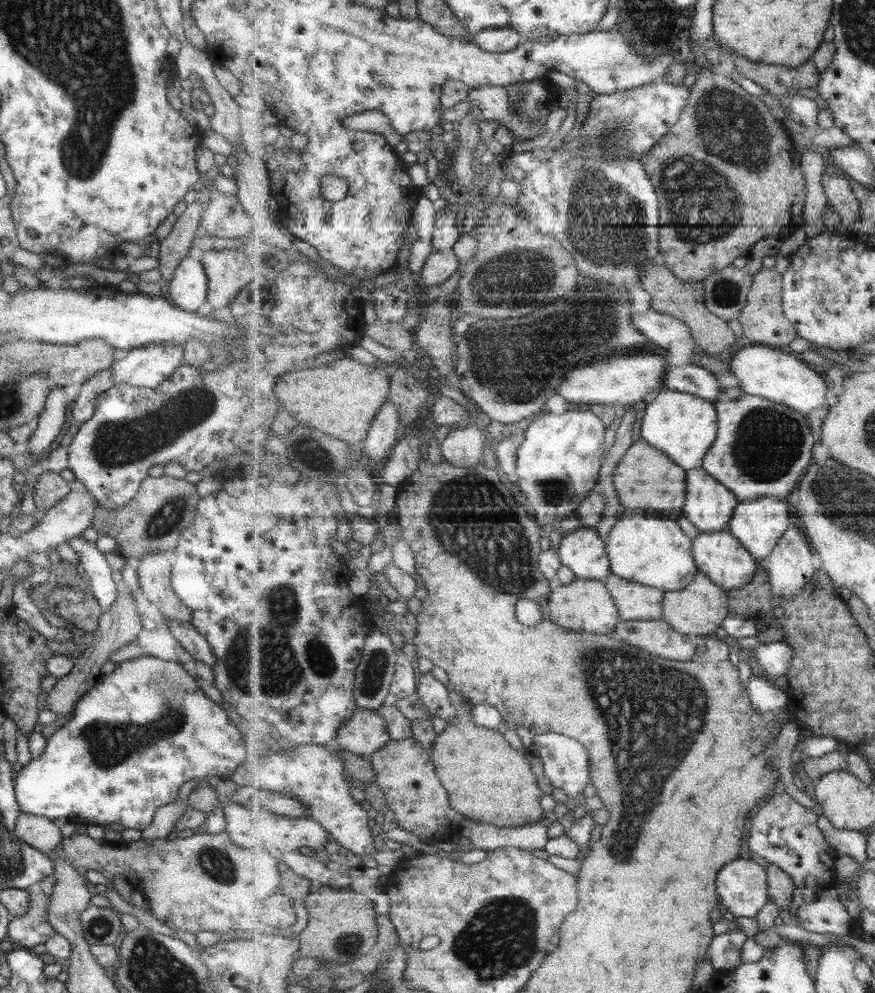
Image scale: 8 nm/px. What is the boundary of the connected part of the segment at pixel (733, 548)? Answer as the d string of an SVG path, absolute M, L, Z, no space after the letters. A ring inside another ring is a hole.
M726 531L699 533L694 539L693 557L700 572L705 573L717 586L731 591L749 584L756 576L758 569L756 558L748 552L744 544Z

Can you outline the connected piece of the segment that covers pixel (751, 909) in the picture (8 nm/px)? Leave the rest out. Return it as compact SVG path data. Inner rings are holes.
M741 856L722 868L717 878L720 903L734 917L757 918L769 902L768 870Z

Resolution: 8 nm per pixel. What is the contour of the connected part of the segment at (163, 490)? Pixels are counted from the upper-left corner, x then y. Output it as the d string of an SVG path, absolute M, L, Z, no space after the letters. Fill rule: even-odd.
M159 476L146 477L138 492L121 509L107 509L98 504L96 506L90 526L99 536L112 536L121 548L121 554L143 559L149 553L163 553L171 555L176 548L177 537L194 519L195 509L199 496L195 485L185 480Z

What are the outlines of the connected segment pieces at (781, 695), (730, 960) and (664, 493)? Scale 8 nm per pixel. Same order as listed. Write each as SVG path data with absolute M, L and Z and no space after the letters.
M756 672L748 679L748 694L751 704L762 713L774 712L786 709L788 706L788 696L782 688L769 683Z
M733 926L725 934L713 937L709 954L711 963L717 972L727 971L733 973L735 969L741 967L743 963L741 951L743 951L747 940L747 934L742 932L741 928L734 930Z
M642 438L632 448L629 448L629 452L625 454L625 458L621 462L617 463L614 471L615 489L619 493L621 504L627 508L633 508L633 510L644 510L644 508L673 510L673 508L685 506L688 494L687 471L673 461L673 458Z

